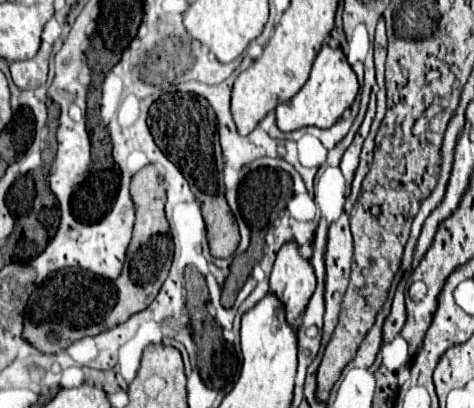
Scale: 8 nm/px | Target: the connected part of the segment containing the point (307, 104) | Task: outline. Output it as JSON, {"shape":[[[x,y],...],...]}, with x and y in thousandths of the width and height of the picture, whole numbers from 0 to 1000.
{"shape":[[[679,110],[641,213],[616,243],[608,243],[608,248],[599,248],[599,252],[591,252],[582,262],[586,316],[591,321],[624,321],[624,316],[646,311],[646,306],[692,316],[747,252],[747,243],[755,233],[755,218],[759,218],[755,194],[751,194],[747,174],[743,174],[738,154],[730,150],[730,135],[722,130],[722,120]]]}

